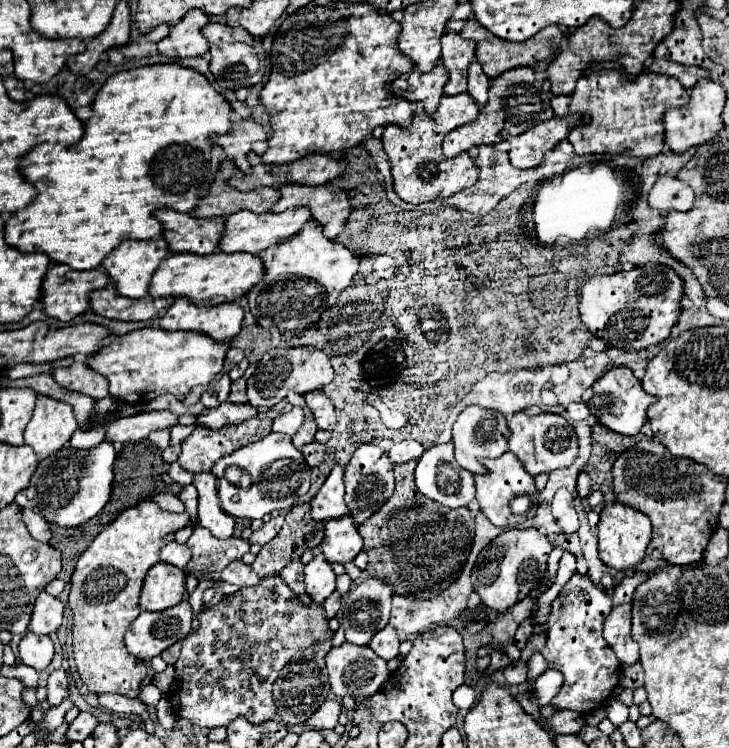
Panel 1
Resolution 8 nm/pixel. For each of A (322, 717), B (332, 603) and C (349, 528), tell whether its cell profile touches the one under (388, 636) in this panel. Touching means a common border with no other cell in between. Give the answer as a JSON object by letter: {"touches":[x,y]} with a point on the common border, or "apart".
{"A":"apart","B":"apart","C":"apart"}

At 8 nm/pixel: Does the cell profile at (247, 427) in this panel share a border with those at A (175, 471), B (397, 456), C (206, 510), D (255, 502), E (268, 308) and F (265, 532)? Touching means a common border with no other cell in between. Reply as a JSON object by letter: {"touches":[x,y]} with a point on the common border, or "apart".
{"A":{"touches":[185,468]},"B":"apart","C":{"touches":[202,472]},"D":{"touches":[240,448]},"E":"apart","F":"apart"}

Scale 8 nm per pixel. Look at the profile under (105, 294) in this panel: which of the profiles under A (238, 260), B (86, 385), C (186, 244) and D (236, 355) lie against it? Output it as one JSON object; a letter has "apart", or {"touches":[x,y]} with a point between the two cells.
{"A":{"touches":[162,296]},"B":"apart","C":"apart","D":"apart"}

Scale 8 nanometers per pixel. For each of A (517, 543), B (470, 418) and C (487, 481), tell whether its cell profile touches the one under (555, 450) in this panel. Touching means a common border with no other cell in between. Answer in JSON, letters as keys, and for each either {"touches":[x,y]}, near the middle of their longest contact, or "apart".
{"A":"apart","B":{"touches":[509,435]},"C":{"touches":[520,462]}}

